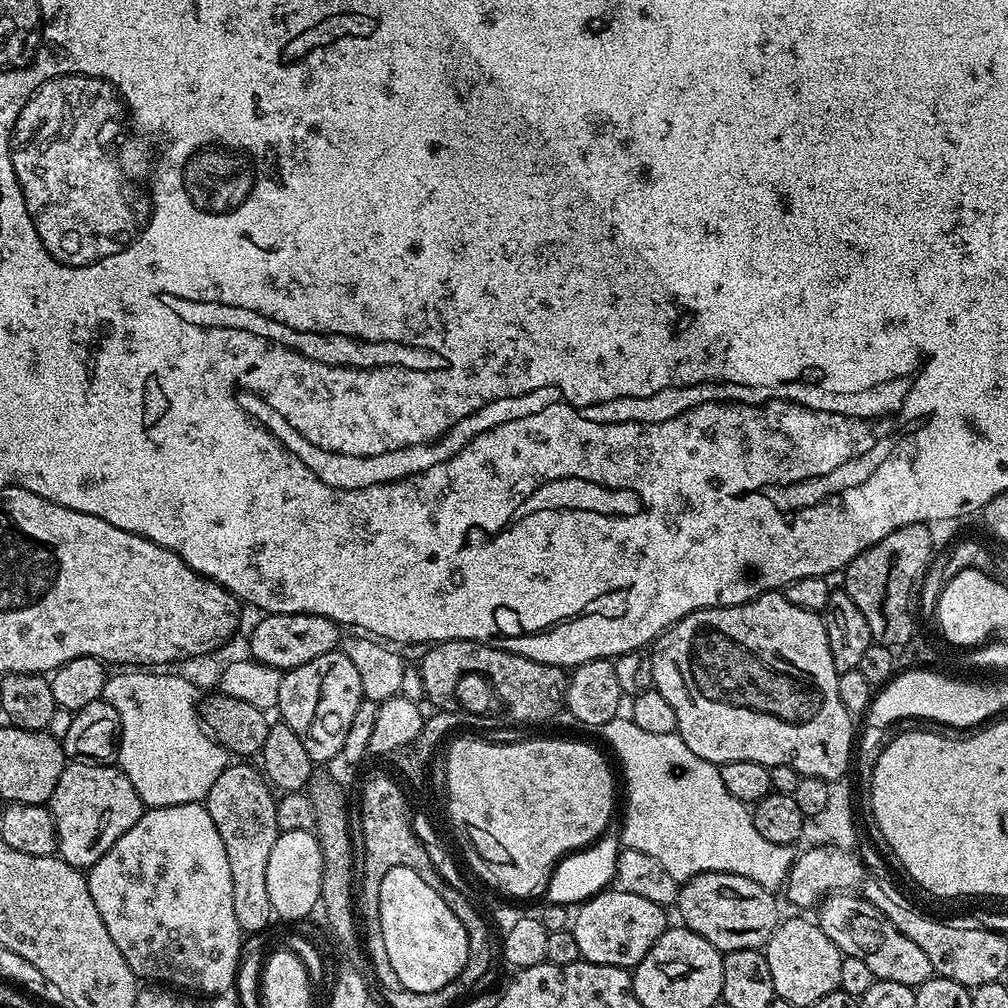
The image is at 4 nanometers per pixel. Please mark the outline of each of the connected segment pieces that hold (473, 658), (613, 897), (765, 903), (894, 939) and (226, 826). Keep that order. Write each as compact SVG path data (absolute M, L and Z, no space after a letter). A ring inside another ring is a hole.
M443 640L431 645L421 662L420 686L423 686L429 700L441 709L449 709L454 699L456 686L460 678L468 673L485 676L491 683L495 695L508 707L513 721L524 726L539 726L543 720L548 720L556 711L561 711L566 700L568 676L565 669L556 664L543 664L513 652L502 651L491 644L479 640Z
M619 890L597 892L575 909L576 921L570 925L574 942L578 942L581 957L595 964L618 966L629 970L646 958L650 946L670 926L670 920L663 907L638 898L638 894L626 894Z
M703 872L679 885L675 907L680 908L680 916L684 919L681 920L683 927L706 938L706 942L713 944L721 954L741 952L747 948L760 950L767 945L772 931L778 923L776 900L772 896L775 895L769 889L763 888L750 878L742 878L738 874L730 874L729 872Z
M833 894L825 897L819 905L818 923L820 929L840 947L844 956L862 958L866 966L870 966L873 977L878 980L902 982L919 986L932 979L934 973L930 966L930 958L897 930L889 920L885 920L881 909L875 908L868 900L856 896L860 894Z
M229 763L224 772L218 774L218 782L210 786L206 797L210 818L214 818L214 826L218 826L218 834L222 834L222 846L226 846L230 882L234 886L234 918L238 918L238 926L244 934L260 932L274 920L270 893L266 890L266 862L281 833L276 821L277 797L263 771L248 764L251 763Z

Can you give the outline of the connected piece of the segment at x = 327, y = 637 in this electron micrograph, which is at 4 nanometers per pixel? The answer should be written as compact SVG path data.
M278 612L265 615L252 632L251 659L258 664L268 664L272 668L287 670L306 666L322 654L337 651L342 632L330 618L313 616L306 612Z

